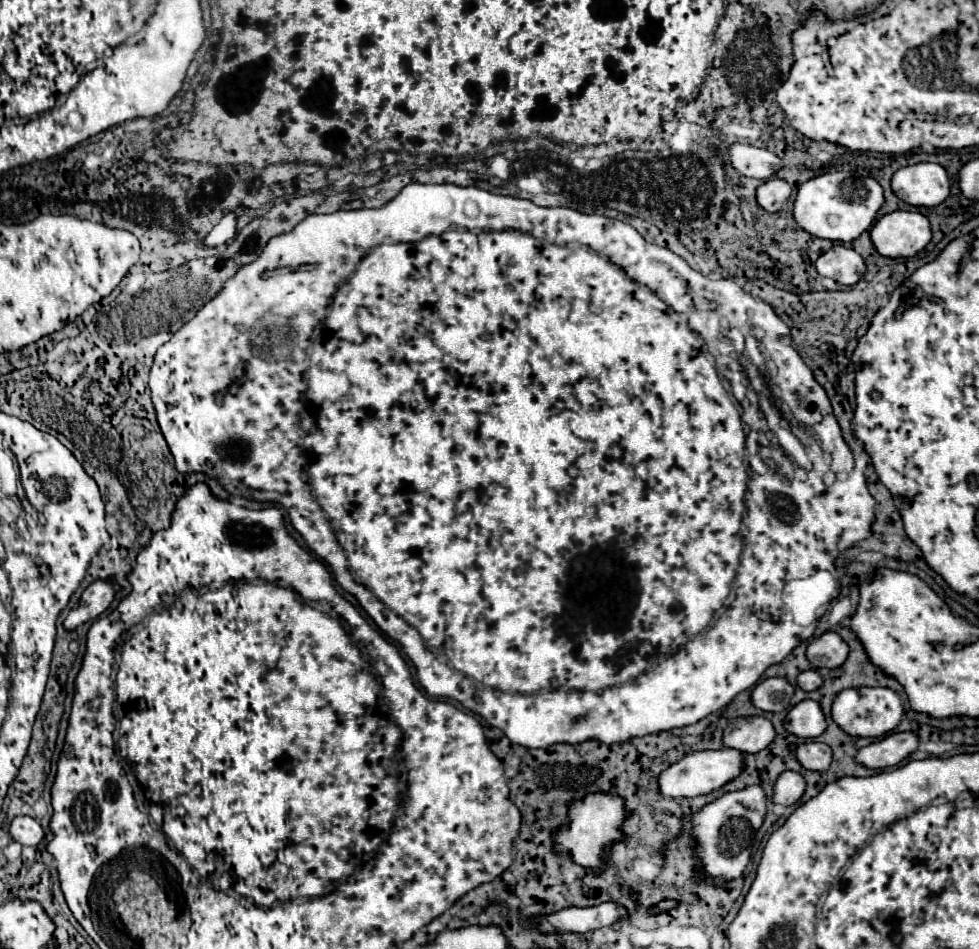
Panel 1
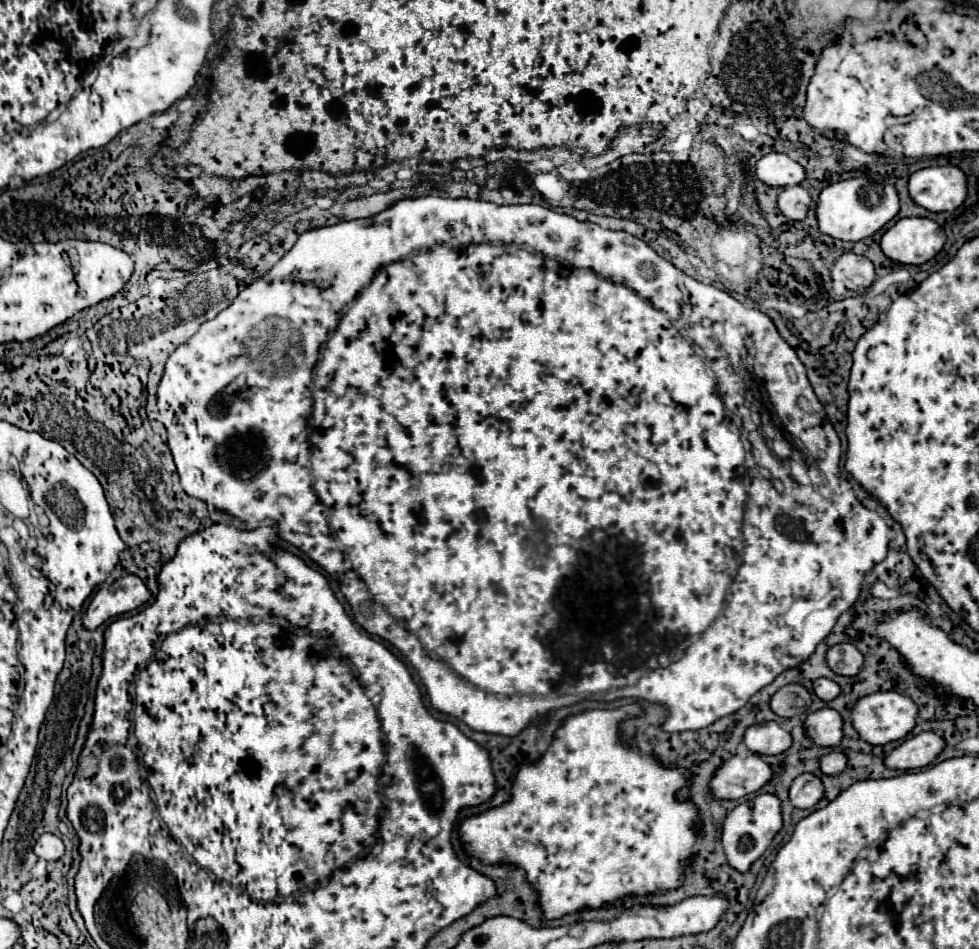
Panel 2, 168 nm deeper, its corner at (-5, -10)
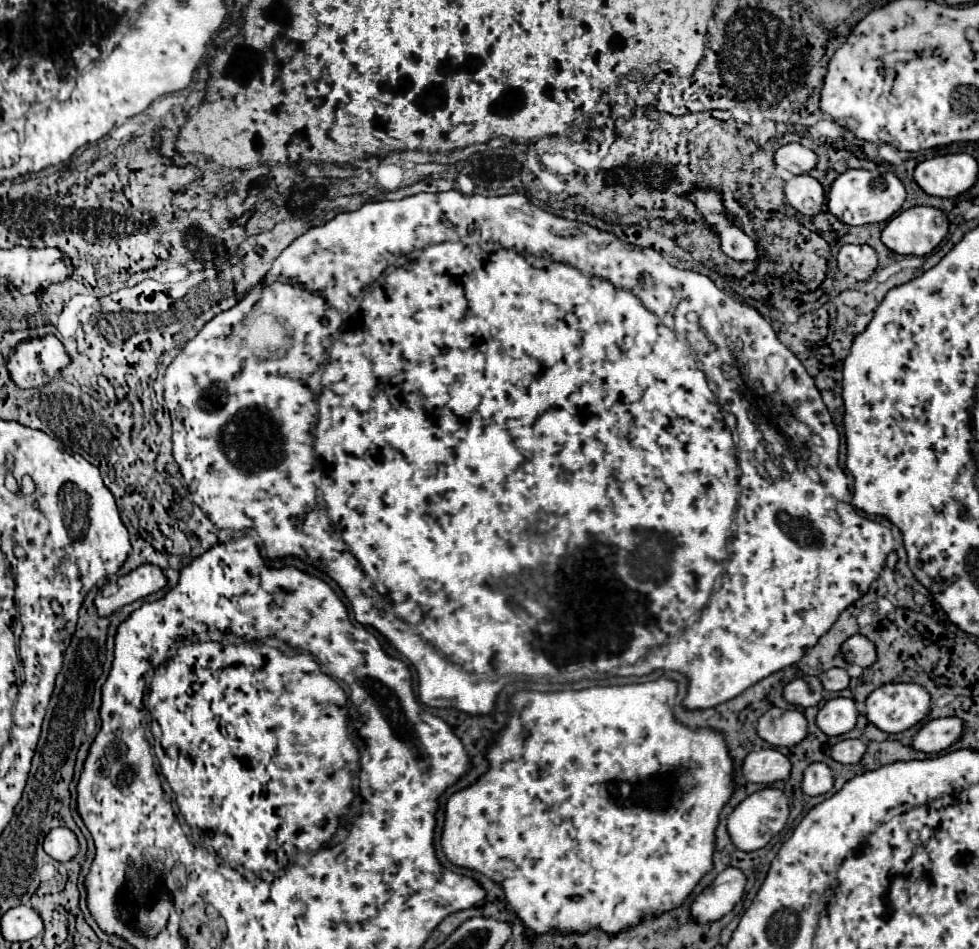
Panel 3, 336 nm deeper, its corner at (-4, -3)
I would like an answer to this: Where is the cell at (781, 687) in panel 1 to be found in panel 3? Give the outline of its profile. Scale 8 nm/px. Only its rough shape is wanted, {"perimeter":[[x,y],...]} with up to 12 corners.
{"perimeter":[[817,676],[797,678],[783,696],[795,706],[817,706],[823,686]]}

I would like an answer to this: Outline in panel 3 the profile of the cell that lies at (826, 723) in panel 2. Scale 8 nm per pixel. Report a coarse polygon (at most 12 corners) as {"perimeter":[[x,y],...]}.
{"perimeter":[[833,698],[817,714],[817,726],[841,736],[857,724],[851,698]]}

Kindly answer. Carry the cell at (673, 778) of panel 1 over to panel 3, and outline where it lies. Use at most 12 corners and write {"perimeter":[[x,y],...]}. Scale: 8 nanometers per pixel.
{"perimeter":[[775,748],[747,754],[743,774],[749,782],[787,780],[791,762]]}

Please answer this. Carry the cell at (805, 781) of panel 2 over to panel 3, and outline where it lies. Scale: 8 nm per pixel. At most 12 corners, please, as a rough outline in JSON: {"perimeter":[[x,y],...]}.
{"perimeter":[[815,762],[803,774],[803,792],[819,796],[833,788],[833,772]]}

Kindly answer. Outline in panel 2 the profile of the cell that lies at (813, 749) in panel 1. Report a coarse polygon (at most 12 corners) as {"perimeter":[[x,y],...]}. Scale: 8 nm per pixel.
{"perimeter":[[832,751],[820,757],[824,775],[838,775],[846,767],[846,755]]}

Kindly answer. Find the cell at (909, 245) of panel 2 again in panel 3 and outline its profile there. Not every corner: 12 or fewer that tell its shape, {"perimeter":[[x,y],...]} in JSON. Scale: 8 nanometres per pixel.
{"perimeter":[[931,206],[893,216],[881,242],[895,254],[927,256],[949,232]]}

